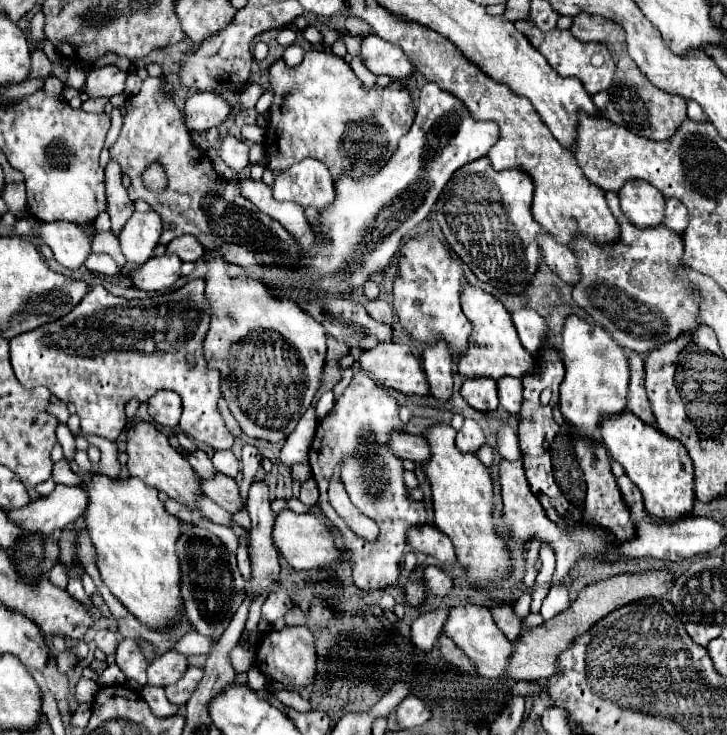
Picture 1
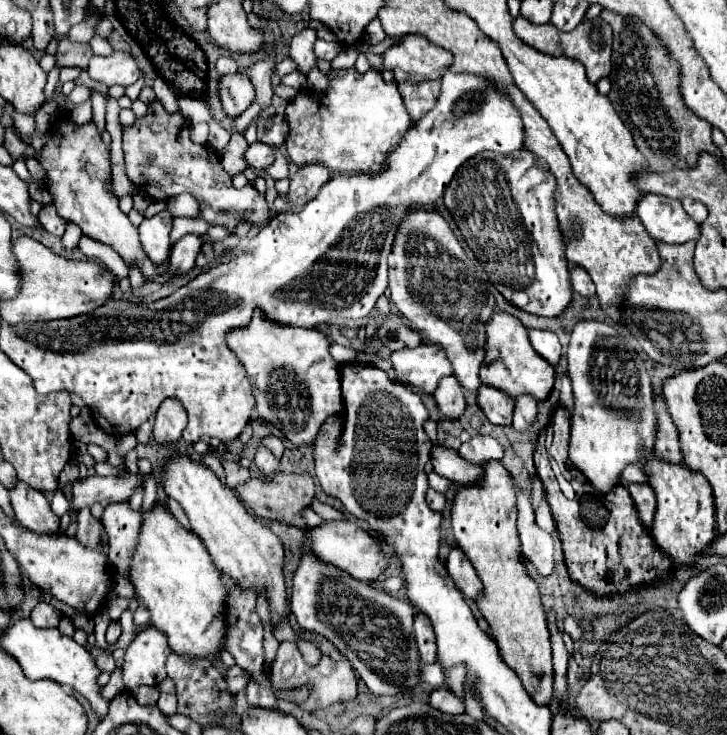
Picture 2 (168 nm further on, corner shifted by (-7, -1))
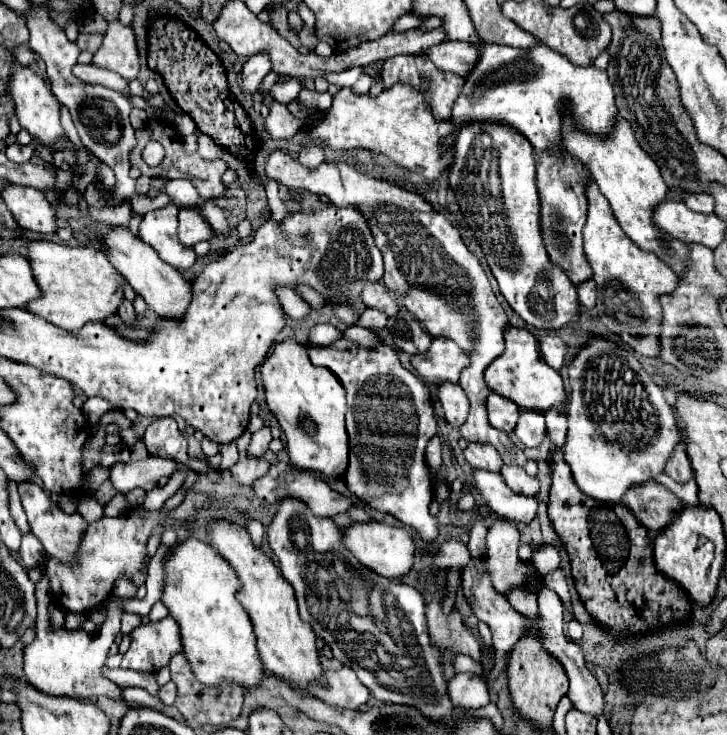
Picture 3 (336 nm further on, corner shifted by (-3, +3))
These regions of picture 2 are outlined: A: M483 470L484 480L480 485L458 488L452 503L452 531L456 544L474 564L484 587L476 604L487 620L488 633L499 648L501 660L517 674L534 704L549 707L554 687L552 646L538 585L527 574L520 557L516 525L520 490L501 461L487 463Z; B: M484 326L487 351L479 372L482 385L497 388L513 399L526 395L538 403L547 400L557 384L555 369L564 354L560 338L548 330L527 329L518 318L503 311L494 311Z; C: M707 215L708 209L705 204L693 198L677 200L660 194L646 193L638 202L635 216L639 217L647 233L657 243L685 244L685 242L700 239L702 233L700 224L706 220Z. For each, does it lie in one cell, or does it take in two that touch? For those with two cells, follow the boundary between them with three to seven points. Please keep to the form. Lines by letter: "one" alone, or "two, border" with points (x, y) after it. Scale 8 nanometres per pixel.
A: one
B: two, border (528, 329), (530, 344), (555, 368)
C: two, border (680, 200), (684, 210), (699, 224)

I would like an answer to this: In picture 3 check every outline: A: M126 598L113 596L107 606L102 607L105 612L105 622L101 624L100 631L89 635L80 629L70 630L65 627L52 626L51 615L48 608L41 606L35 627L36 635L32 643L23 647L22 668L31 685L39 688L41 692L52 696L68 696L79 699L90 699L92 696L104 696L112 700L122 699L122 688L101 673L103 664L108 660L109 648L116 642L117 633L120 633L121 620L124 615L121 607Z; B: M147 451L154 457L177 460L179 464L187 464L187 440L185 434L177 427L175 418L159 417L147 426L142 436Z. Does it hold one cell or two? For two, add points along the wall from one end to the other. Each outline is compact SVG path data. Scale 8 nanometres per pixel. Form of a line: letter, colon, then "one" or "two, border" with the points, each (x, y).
A: one
B: one

